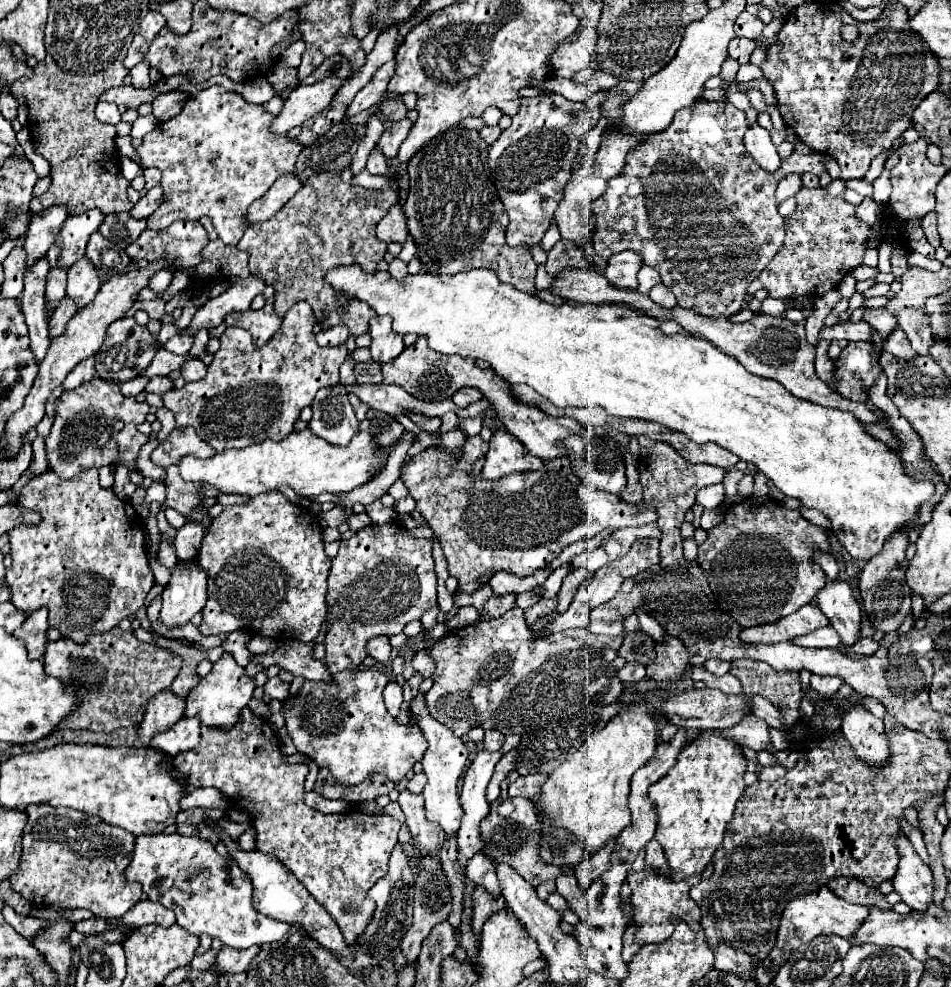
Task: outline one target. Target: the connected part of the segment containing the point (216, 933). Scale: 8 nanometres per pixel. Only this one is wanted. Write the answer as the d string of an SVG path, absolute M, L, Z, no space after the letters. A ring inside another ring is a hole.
M165 833L163 835L141 835L141 837L137 837L133 861L127 867L125 877L127 877L127 881L139 881L151 901L159 901L163 907L175 911L177 923L193 935L207 933L211 937L219 937L223 941L223 945L237 947L237 949L247 949L255 943L261 943L259 925L269 919L265 915L257 913L253 907L251 879L245 871L239 869L237 861L233 861L231 857L221 857L209 839L185 837L185 835L177 835L177 833L175 835L165 835ZM211 869L221 869L221 879L219 879L217 887L213 887L213 883L211 883Z

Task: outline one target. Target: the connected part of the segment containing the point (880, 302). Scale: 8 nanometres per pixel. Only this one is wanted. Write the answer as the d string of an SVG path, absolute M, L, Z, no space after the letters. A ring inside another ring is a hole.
M875 297L875 299L865 299L861 305L863 309L869 309L863 319L877 333L881 333L881 337L887 337L897 326L896 317L884 310L887 301L889 301L889 297Z

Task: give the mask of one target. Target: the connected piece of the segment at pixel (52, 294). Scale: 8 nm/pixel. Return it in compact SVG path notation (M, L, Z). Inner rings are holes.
M53 267L47 277L47 301L51 301L51 307L57 307L59 301L65 297L65 281L67 281L67 269L65 267Z

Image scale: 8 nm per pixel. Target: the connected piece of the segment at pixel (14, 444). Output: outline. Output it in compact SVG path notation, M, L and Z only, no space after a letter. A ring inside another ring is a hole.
M153 261L153 263L141 265L141 267L133 267L133 269L127 271L127 273L113 275L107 283L101 285L101 289L99 289L99 293L95 295L95 299L93 299L85 309L79 309L79 311L69 319L69 323L65 325L65 331L63 331L59 337L55 337L55 339L51 341L51 347L49 347L45 359L43 359L41 365L39 365L39 373L37 373L37 377L35 377L35 383L33 383L33 387L31 387L27 399L25 399L25 405L23 405L17 413L13 413L13 415L9 417L9 421L7 421L7 427L5 427L5 433L7 433L7 453L19 451L23 435L25 435L29 429L33 429L33 427L45 417L45 401L47 401L47 397L51 395L51 391L53 391L57 385L61 385L61 383L65 381L67 373L69 373L79 361L83 361L83 359L91 357L93 353L97 353L97 349L101 347L101 341L103 341L103 337L105 337L105 333L107 333L107 327L109 327L113 321L121 319L121 317L133 307L133 303L137 301L141 289L147 287L147 285L149 285L149 279L151 279L157 271L161 271L161 269L169 269L165 261Z

